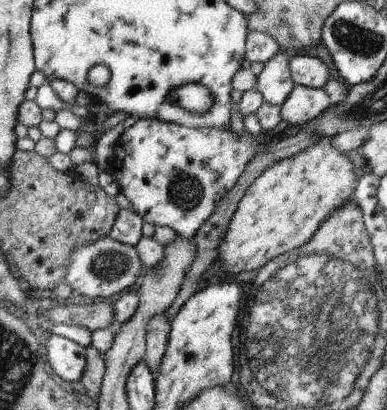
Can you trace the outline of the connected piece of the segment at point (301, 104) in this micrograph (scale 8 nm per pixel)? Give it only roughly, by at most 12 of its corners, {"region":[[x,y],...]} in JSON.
{"region":[[296,85],[280,114],[290,126],[320,117],[324,88]]}

